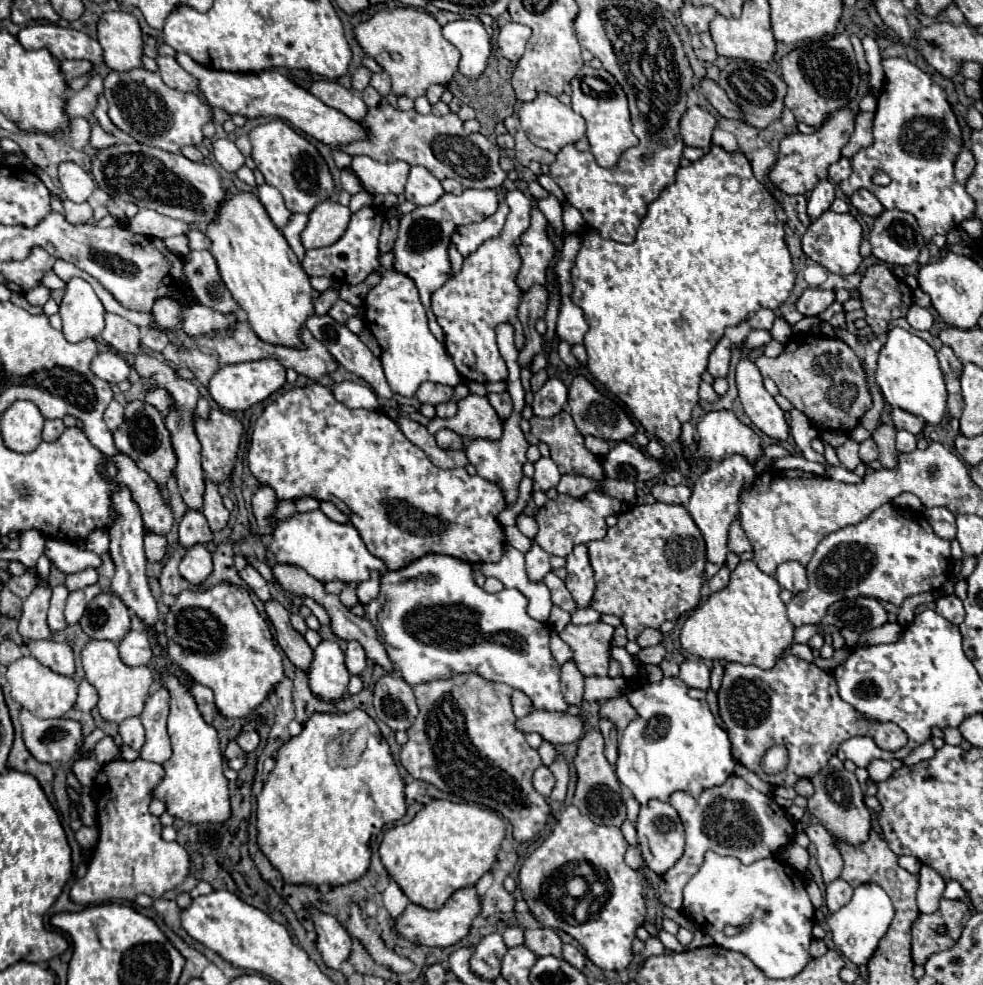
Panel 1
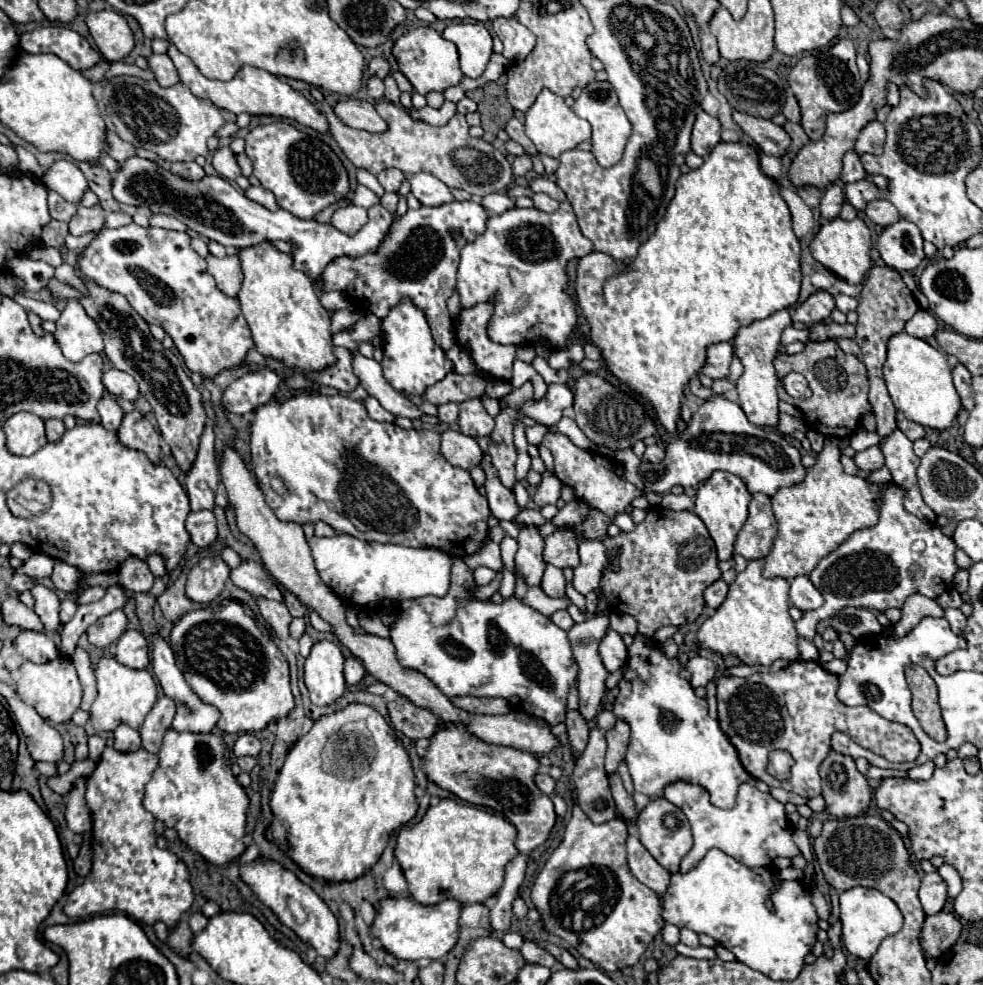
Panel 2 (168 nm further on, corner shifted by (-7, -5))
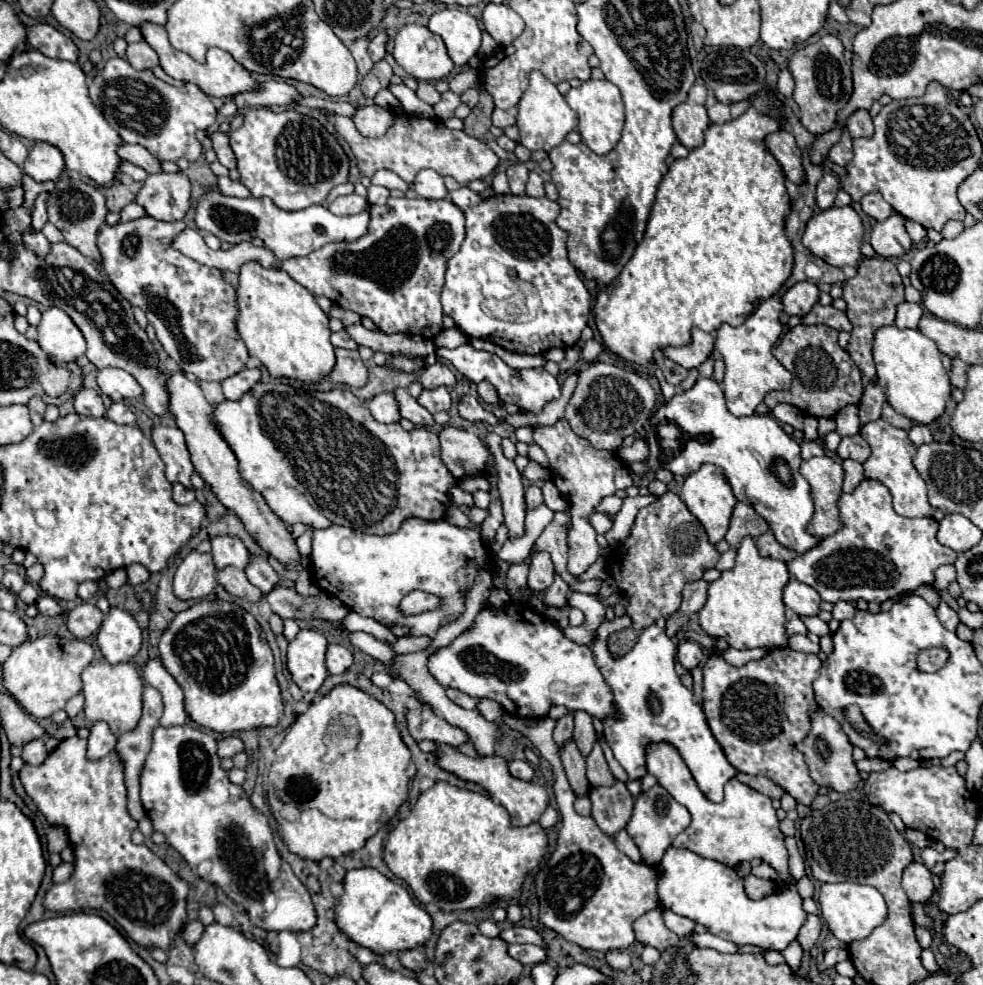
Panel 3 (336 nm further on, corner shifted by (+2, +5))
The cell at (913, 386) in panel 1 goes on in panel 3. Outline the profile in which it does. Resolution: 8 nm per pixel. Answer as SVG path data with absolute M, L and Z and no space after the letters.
M882 326L876 330L872 352L878 370L878 382L886 388L886 400L898 414L904 414L916 424L930 424L944 414L952 386L948 372L940 362L940 350L930 338L926 338L920 330Z

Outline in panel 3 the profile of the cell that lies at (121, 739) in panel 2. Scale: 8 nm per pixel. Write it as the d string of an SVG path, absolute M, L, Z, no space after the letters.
M96 722L88 738L88 758L92 760L104 758L116 748L116 742L118 742L118 734L112 732L106 722Z

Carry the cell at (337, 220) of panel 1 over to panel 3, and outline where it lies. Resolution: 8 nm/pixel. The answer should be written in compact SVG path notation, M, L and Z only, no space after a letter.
M348 194L348 196L338 196L330 206L328 210L336 216L350 216L350 214L358 214L366 208L366 198L358 196L358 194Z

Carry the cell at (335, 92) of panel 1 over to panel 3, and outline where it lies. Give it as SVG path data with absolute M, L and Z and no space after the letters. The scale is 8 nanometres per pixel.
M372 104L372 106L358 106L352 120L356 122L356 128L360 130L362 136L378 138L384 136L386 130L392 126L394 114L386 108Z

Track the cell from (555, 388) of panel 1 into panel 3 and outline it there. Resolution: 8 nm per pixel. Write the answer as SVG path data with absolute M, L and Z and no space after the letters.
M458 346L454 350L450 348L436 348L436 356L454 364L454 368L458 372L462 372L466 378L470 378L474 384L480 384L480 382L490 382L496 392L498 392L498 398L502 404L516 404L520 410L524 412L532 412L532 414L540 414L544 404L558 398L560 396L560 384L558 380L548 374L544 368L532 368L532 370L522 370L520 372L520 378L514 376L514 370L502 362L502 358L498 358L496 354L490 354L490 352L482 352L482 350L476 350L474 346Z

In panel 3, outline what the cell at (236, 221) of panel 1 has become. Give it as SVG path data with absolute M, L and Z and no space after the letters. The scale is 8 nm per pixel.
M252 260L240 268L240 284L236 288L238 332L250 352L274 378L294 378L302 382L318 382L336 364L334 346L330 344L328 316L316 304L314 296L304 290L290 274L280 268L264 268Z

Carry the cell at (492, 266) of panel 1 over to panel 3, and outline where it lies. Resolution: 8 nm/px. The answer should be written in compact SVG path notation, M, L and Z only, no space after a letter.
M512 164L508 170L508 182L510 182L510 192L516 196L524 196L526 190L526 180L528 180L528 168L524 164Z

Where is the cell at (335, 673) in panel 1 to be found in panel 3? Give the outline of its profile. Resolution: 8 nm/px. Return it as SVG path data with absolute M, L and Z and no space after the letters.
M300 630L288 646L288 670L296 686L304 692L316 692L328 678L326 638L316 630Z

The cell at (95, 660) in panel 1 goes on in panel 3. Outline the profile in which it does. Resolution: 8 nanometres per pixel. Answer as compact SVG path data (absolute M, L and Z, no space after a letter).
M106 660L102 662L92 662L84 672L82 672L82 682L84 682L84 696L86 696L86 704L84 704L84 714L88 720L98 722L104 720L110 724L110 728L116 734L122 734L126 730L132 730L140 716L142 716L142 678L136 670L134 664L130 662L122 662L122 664L110 664Z

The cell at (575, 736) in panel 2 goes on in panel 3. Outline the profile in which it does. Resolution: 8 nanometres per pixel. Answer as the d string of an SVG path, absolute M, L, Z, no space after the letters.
M568 740L562 750L560 750L560 756L562 756L562 764L564 764L564 770L566 770L566 776L570 780L570 786L574 790L574 794L588 794L588 780L586 780L586 760L582 758L582 754L578 752L576 748L576 742L574 740Z

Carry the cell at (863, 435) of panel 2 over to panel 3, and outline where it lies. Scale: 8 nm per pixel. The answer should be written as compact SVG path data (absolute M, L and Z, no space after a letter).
M866 382L864 386L864 396L858 404L860 408L860 424L868 424L868 422L874 422L882 416L882 404L886 402L886 396L882 392L882 388L874 382Z

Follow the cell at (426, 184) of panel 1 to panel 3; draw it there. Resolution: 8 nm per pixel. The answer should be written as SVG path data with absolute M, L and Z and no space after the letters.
M420 170L414 178L414 190L422 198L446 198L448 190L442 182L442 176L434 170Z

